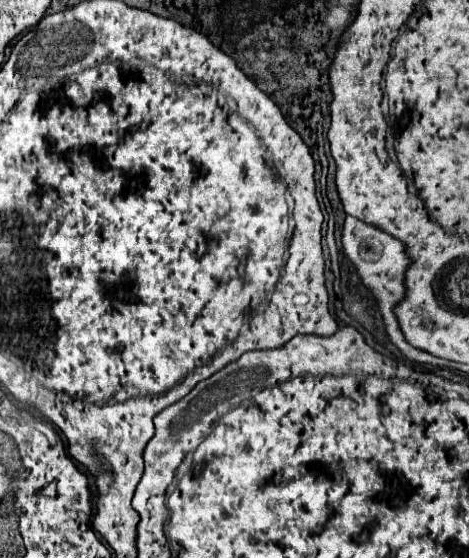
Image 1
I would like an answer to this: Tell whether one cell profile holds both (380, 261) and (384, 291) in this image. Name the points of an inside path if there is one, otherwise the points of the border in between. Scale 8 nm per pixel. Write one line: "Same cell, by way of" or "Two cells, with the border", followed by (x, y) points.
Same cell, by way of (367, 278)

